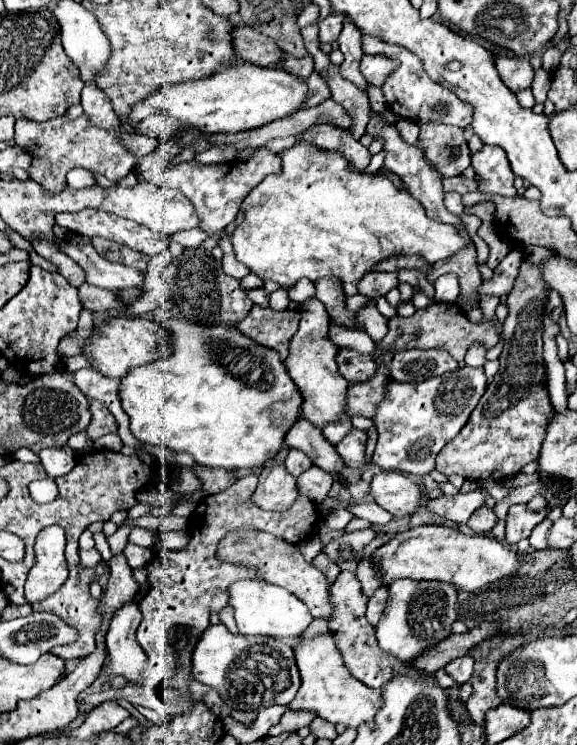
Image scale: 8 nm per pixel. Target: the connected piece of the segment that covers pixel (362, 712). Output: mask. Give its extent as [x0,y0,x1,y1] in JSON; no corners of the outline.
[288,633,380,727]

